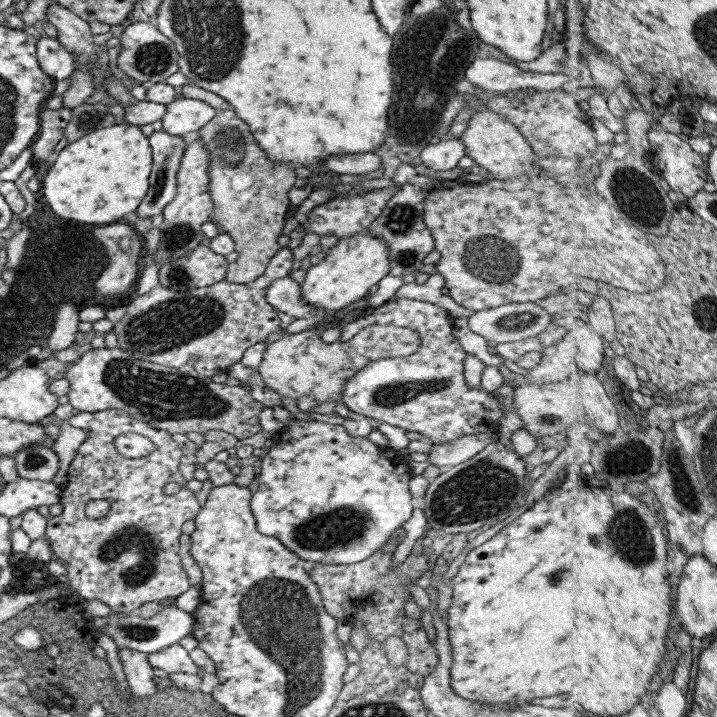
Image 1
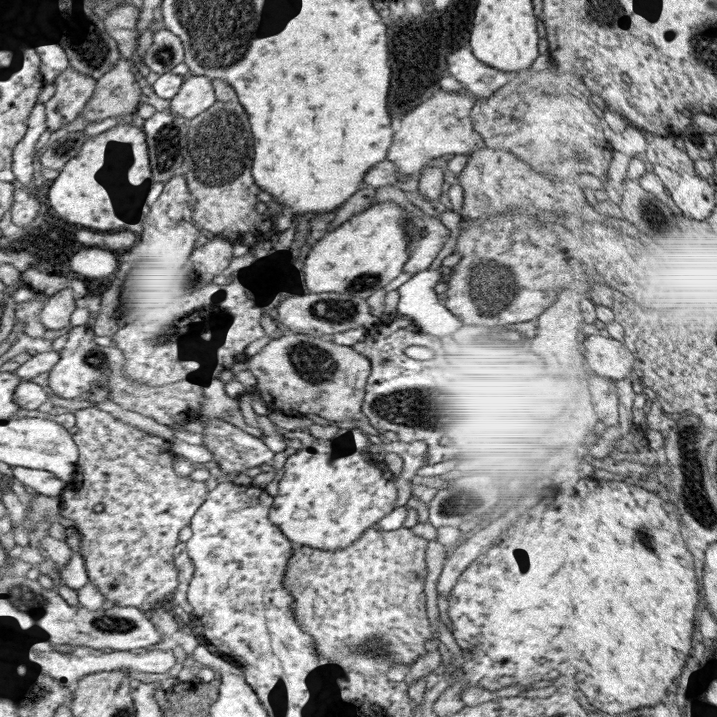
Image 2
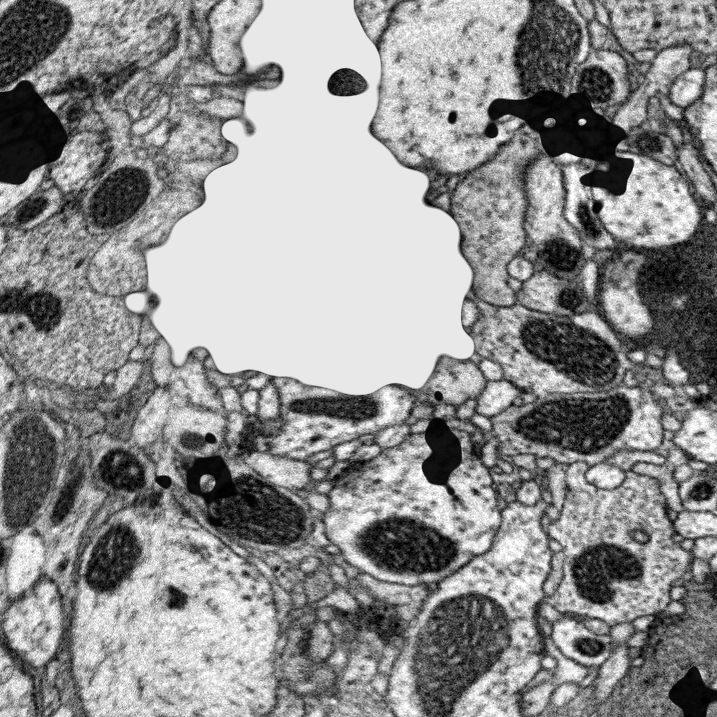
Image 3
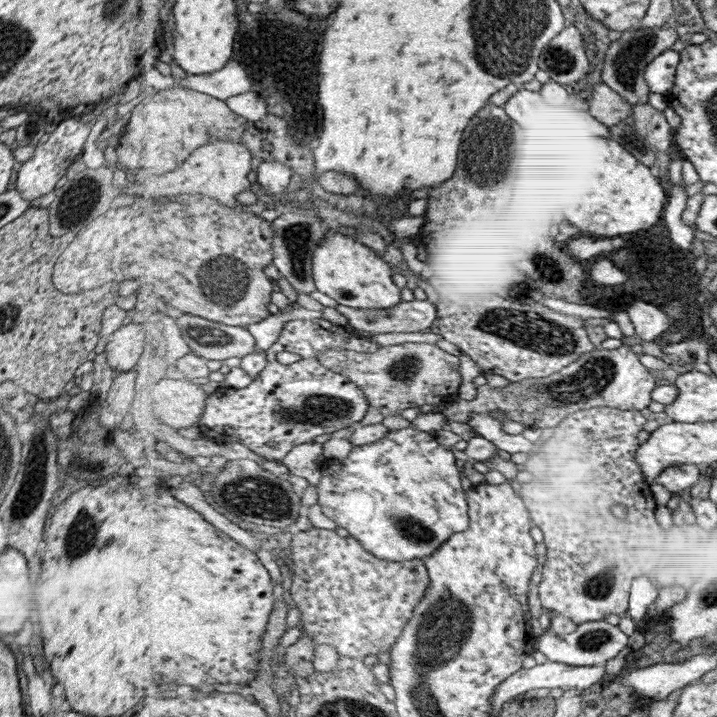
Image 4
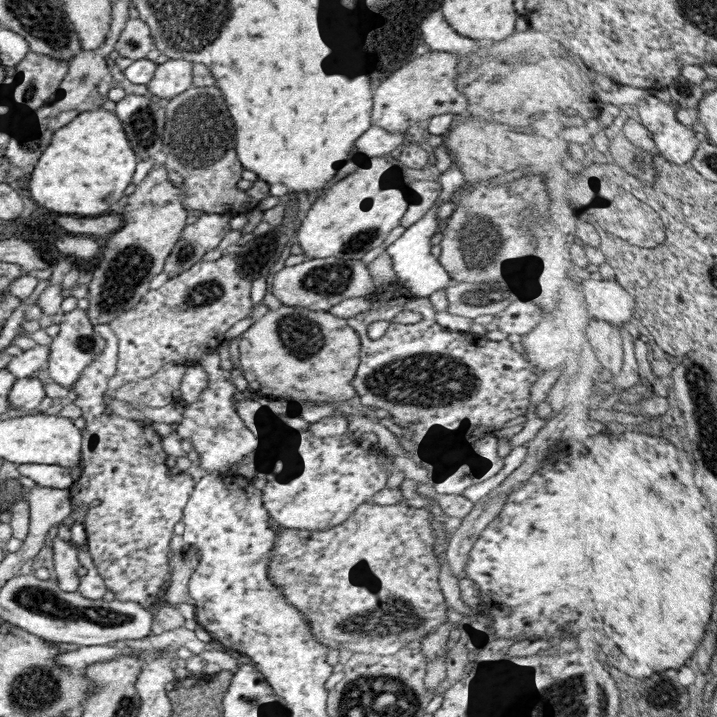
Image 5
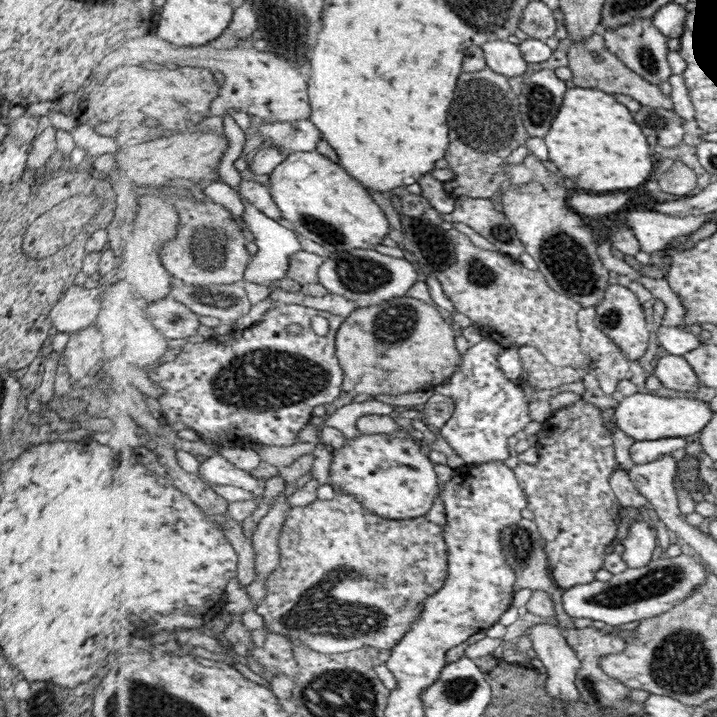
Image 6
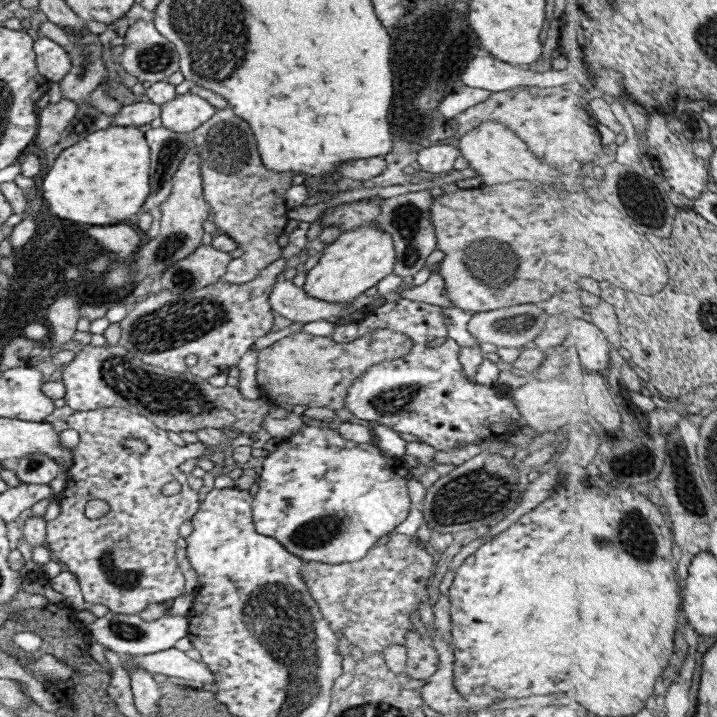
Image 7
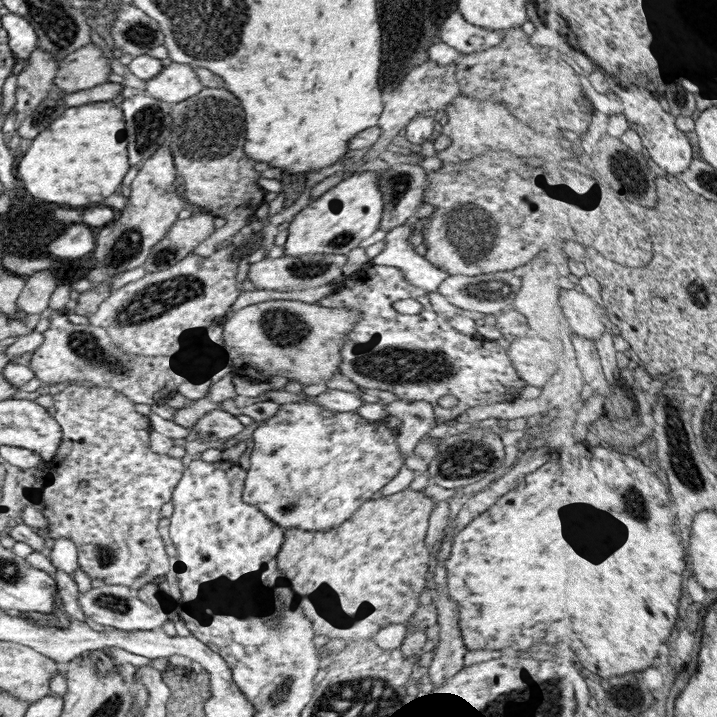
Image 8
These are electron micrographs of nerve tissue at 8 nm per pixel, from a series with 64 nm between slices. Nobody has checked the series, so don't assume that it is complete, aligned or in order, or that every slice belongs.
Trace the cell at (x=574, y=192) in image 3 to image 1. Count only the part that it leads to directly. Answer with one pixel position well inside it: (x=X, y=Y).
(x=167, y=150)

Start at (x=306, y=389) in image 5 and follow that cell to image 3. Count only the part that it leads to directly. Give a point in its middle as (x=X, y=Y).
(x=448, y=378)

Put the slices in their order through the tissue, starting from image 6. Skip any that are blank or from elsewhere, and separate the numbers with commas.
6, 5, 2, 8, 4, 7, 1, 3

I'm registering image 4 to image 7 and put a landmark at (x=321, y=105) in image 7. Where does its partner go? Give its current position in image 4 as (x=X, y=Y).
(x=395, y=102)

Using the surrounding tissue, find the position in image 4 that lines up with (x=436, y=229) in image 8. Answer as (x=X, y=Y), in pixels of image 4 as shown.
(x=257, y=286)

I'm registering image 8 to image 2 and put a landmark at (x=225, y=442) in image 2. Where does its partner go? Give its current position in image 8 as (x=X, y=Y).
(x=194, y=417)

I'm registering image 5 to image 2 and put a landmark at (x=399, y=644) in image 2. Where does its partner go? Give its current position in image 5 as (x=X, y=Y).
(x=415, y=611)

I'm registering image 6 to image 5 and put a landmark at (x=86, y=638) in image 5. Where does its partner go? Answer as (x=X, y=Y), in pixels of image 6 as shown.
(x=624, y=615)

